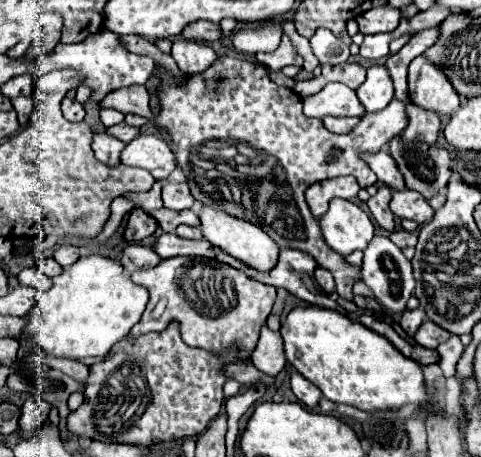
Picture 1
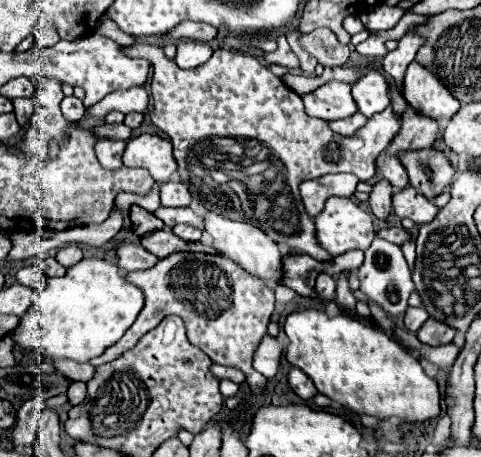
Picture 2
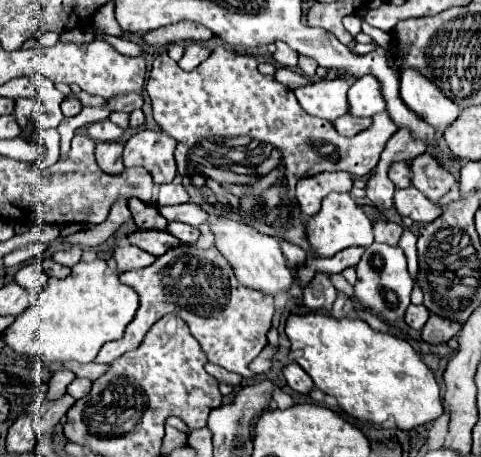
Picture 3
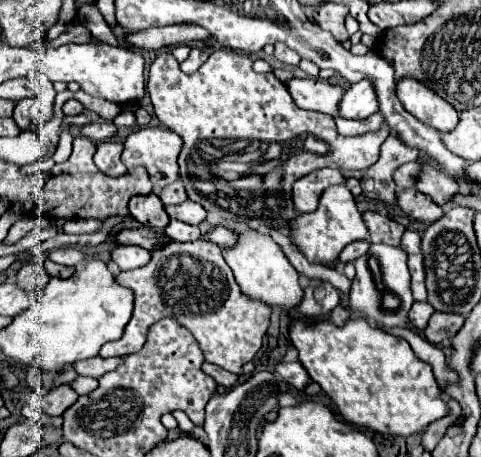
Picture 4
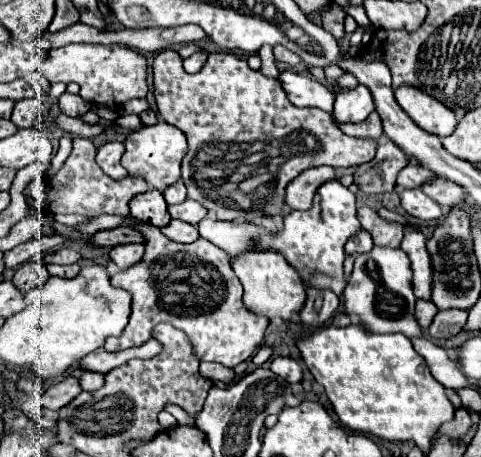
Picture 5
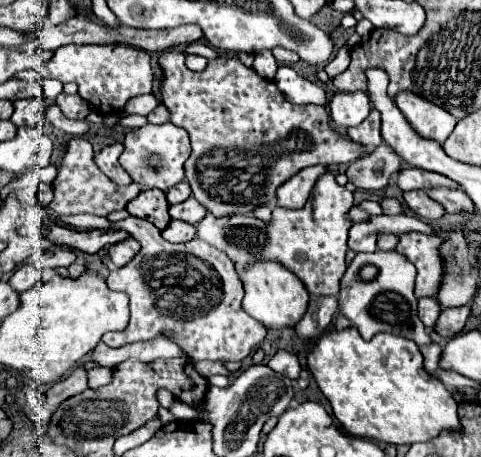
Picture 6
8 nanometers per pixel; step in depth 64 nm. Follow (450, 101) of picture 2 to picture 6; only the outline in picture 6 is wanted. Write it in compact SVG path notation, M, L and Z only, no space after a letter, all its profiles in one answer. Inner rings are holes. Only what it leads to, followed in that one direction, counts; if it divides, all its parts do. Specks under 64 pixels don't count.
M402 90L396 94L394 102L398 104L400 112L408 118L412 128L424 138L444 142L456 126L456 118L452 114L414 92Z

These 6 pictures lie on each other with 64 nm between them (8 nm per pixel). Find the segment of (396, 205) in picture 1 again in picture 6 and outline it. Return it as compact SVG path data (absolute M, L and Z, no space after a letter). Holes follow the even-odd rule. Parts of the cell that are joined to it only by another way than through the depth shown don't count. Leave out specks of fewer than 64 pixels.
M410 190L410 192L404 192L404 202L422 220L440 220L444 216L444 212L446 212L438 202L434 202L426 194L426 190Z

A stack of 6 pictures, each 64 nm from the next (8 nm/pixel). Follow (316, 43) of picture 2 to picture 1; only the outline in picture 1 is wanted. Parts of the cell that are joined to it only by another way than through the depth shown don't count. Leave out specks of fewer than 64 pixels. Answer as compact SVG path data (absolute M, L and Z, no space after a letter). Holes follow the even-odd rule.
M326 28L316 30L310 44L312 44L312 52L320 60L320 64L328 64L328 60L332 64L340 64L340 62L344 62L344 56L350 54L348 46L344 42L340 42L336 36L332 36L332 32L328 32Z

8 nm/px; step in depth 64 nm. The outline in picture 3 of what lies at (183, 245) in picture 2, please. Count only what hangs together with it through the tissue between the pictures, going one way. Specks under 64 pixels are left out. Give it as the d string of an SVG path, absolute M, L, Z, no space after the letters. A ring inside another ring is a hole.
M140 230L140 232L130 234L128 242L134 246L140 246L142 250L146 250L154 256L162 256L170 248L182 246L182 242L178 238L174 238L172 234L168 234L166 230Z

